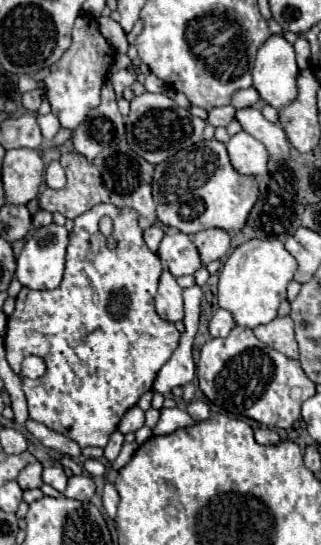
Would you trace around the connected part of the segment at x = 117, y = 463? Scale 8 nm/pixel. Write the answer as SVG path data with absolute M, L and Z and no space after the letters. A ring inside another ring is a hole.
M125 442L122 446L122 449L118 457L111 463L111 467L115 470L119 470L122 467L124 467L124 465L128 463L132 455L136 452L138 447L139 445L136 442L133 443Z

